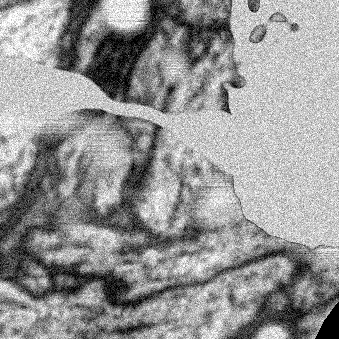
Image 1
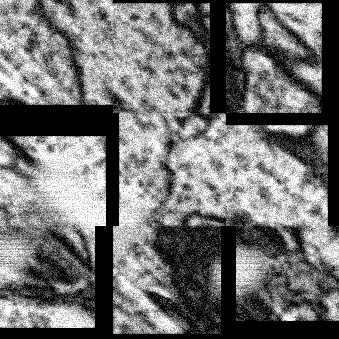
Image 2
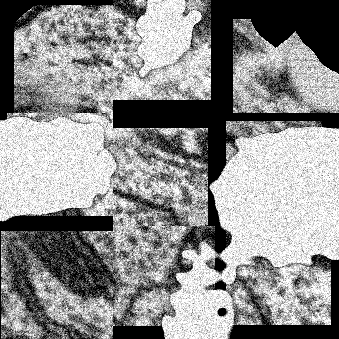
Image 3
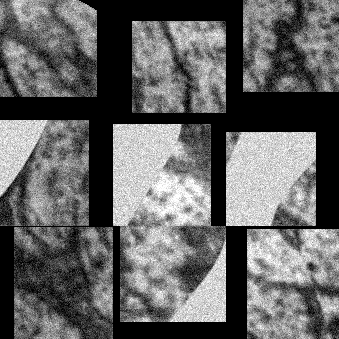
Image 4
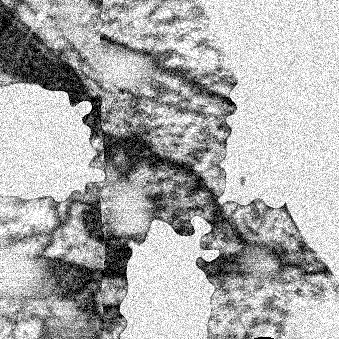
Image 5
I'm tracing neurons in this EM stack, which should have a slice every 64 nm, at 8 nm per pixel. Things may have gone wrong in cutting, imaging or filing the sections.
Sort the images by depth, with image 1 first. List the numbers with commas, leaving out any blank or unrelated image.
1, 4, 5, 3, 2

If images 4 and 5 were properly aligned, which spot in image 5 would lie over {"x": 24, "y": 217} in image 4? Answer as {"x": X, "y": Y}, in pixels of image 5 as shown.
{"x": 59, "y": 56}

